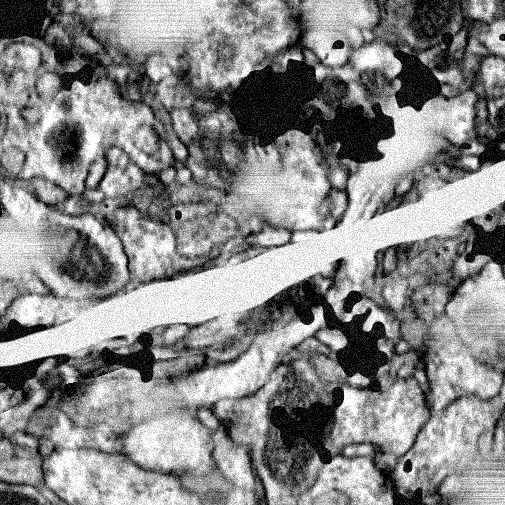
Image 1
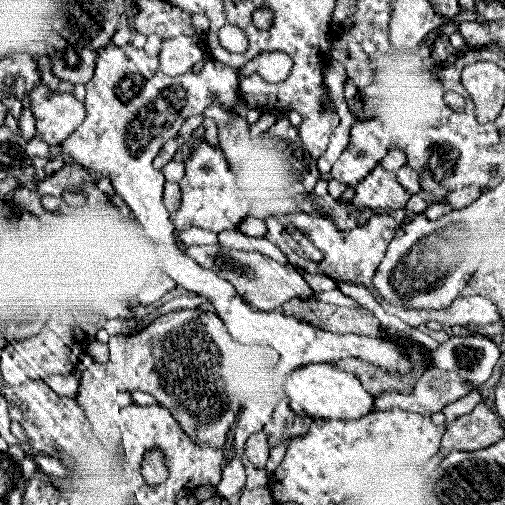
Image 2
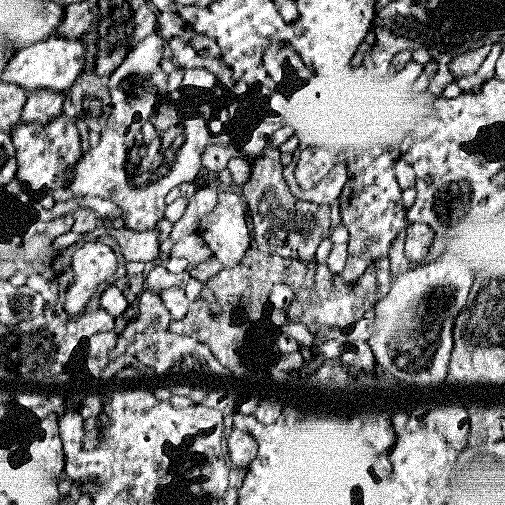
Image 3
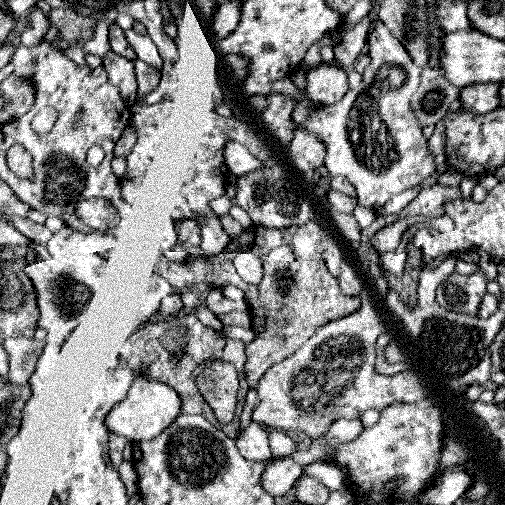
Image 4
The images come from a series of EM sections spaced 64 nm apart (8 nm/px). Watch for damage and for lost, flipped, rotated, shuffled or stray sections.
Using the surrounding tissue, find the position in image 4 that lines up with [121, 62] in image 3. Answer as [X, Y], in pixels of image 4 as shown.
[413, 59]

